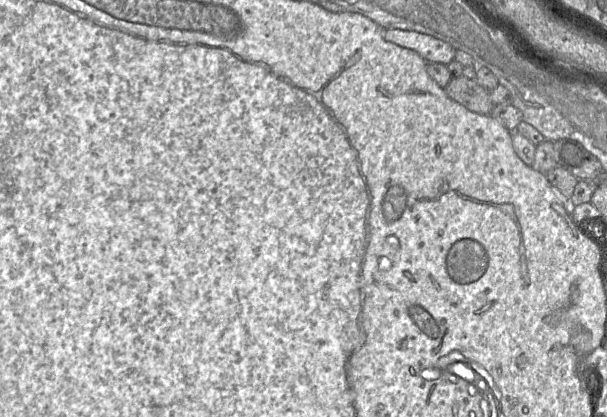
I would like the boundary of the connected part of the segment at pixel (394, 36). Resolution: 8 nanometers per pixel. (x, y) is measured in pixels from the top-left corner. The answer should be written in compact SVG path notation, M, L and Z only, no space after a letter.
M383 29L386 41L418 53L427 63L448 65L455 57L455 49L448 43L433 36L416 31Z

